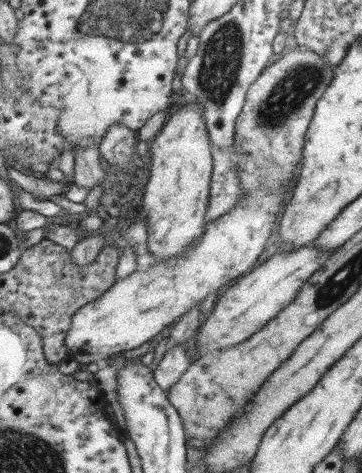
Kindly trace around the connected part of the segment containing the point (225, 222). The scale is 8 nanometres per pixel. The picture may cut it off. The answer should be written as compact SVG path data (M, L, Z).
M289 44L286 50L280 53L272 62L272 67L264 70L256 83L252 82L252 91L248 91L248 103L244 103L244 115L236 119L236 143L234 148L239 151L239 183L244 190L244 201L240 202L230 214L207 223L202 238L191 249L186 249L184 255L178 258L160 261L145 271L134 271L126 279L118 279L110 286L104 295L80 307L71 317L68 331L65 333L68 358L80 364L92 361L104 362L112 353L134 350L139 345L152 339L158 331L162 331L172 321L177 321L201 301L208 293L218 291L228 281L236 279L238 275L246 273L254 261L260 257L266 235L270 233L272 221L280 209L282 199L290 193L290 177L294 175L294 165L300 161L302 137L306 137L308 123L314 111L316 99L320 99L322 91L327 88L333 78L334 66L316 52L304 46Z

